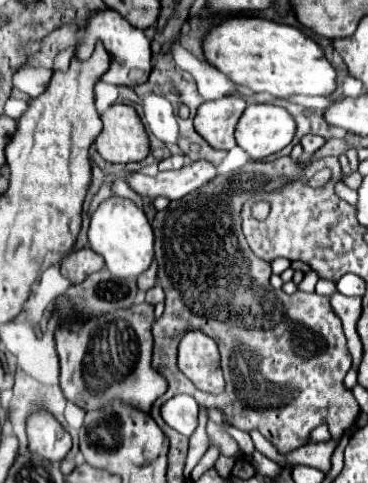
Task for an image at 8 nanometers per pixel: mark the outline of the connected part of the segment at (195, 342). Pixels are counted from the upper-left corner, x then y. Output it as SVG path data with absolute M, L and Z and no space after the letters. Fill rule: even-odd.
M187 331L179 343L179 369L205 393L221 393L225 379L217 343L201 331Z

